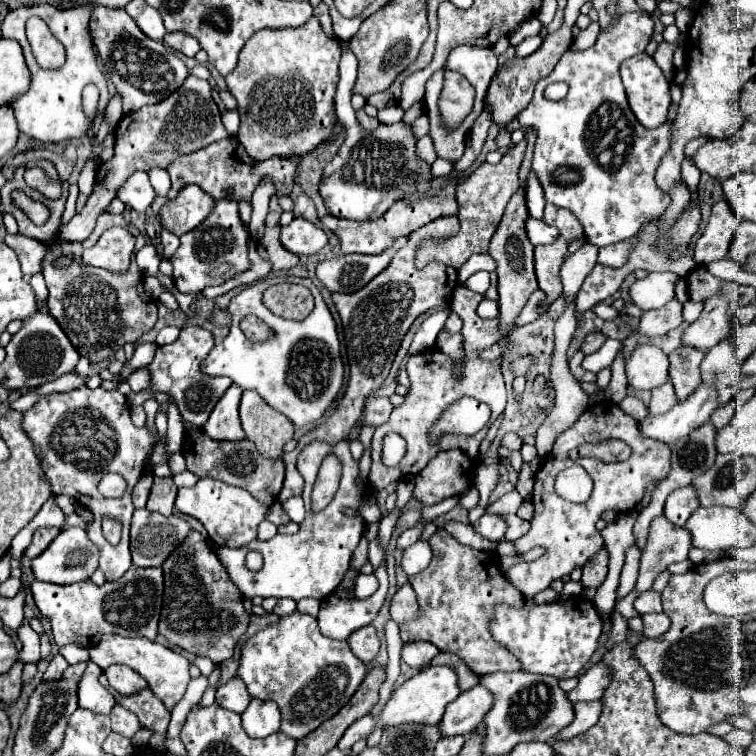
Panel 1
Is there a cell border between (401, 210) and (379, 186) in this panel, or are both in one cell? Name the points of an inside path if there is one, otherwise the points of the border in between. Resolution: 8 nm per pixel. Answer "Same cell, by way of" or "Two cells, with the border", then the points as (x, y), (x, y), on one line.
Two cells, with the border (328, 213), (337, 218), (354, 221), (372, 220), (382, 216), (391, 207), (391, 204), (394, 204), (397, 200), (425, 197)

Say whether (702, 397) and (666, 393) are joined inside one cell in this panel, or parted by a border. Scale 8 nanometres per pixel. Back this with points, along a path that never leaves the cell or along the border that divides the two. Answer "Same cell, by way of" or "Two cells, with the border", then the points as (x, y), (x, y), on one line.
Two cells, with the border (650, 415), (663, 415), (665, 412), (670, 411), (671, 408), (674, 408), (678, 404), (678, 401)

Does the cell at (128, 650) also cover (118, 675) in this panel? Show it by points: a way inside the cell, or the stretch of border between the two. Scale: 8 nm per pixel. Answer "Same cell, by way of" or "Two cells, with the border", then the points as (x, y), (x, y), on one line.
Two cells, with the border (104, 671), (109, 666), (114, 666), (115, 664), (127, 665), (147, 681), (148, 687)

